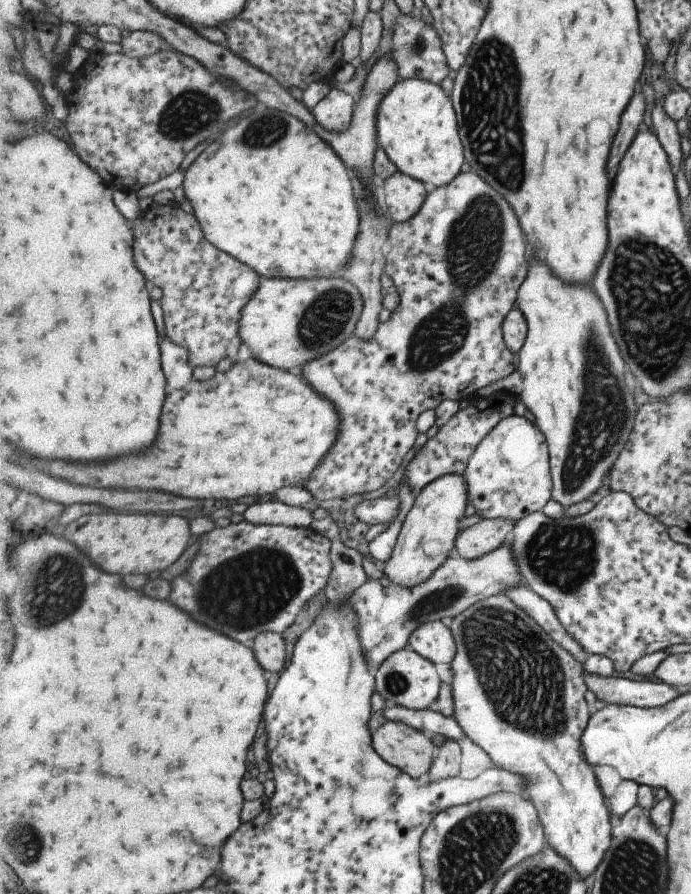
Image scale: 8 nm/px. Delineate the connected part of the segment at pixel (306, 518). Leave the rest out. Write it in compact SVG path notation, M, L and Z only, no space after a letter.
M264 498L253 503L243 514L244 520L267 525L309 528L314 520L313 512L301 507L289 506L279 500Z

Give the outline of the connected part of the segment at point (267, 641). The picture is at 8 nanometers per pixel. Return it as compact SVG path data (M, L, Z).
M262 633L251 646L266 672L277 673L281 668L285 669L287 646L280 633Z

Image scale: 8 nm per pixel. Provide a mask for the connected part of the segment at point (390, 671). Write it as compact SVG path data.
M410 647L403 648L391 654L391 656L379 666L375 674L376 690L381 694L381 697L386 703L403 706L407 709L430 709L431 704L439 698L439 692L441 692L443 685L435 663L423 658L423 656L420 656Z

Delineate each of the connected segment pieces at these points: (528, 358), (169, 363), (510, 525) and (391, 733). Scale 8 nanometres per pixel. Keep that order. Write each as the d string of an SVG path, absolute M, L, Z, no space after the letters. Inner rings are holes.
M531 258L531 270L518 294L517 307L528 324L528 336L519 350L518 367L505 380L498 380L477 392L477 399L499 391L511 394L523 402L535 417L535 422L548 439L552 464L552 500L569 510L575 504L599 490L603 478L611 474L613 464L631 440L639 408L632 391L625 382L628 368L613 336L607 310L591 284L569 284L553 274L553 270L539 258Z
M169 336L160 341L165 374L169 378L169 390L179 390L193 382L193 368L189 364L189 354L183 346L175 344Z
M505 518L477 522L459 534L456 541L457 552L467 560L483 558L503 546L516 524Z
M387 720L376 730L373 741L381 758L412 778L422 778L432 770L438 748L419 730Z

